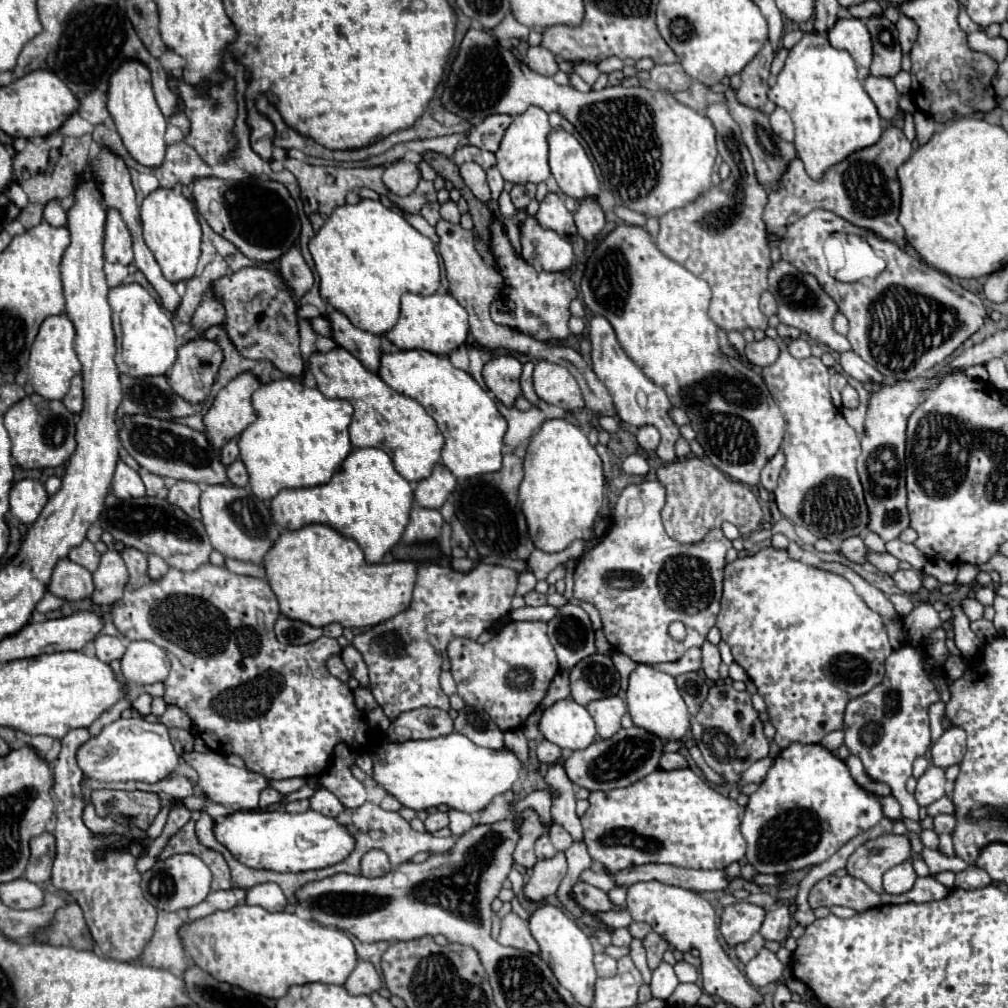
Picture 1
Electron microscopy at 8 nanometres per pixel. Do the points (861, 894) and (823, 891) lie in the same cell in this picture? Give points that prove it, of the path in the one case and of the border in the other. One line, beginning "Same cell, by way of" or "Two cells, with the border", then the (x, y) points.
Same cell, by way of (842, 895)

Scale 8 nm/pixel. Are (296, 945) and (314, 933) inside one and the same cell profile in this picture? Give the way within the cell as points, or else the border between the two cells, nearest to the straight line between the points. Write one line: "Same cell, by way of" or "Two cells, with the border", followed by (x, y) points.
Same cell, by way of (299, 938)

